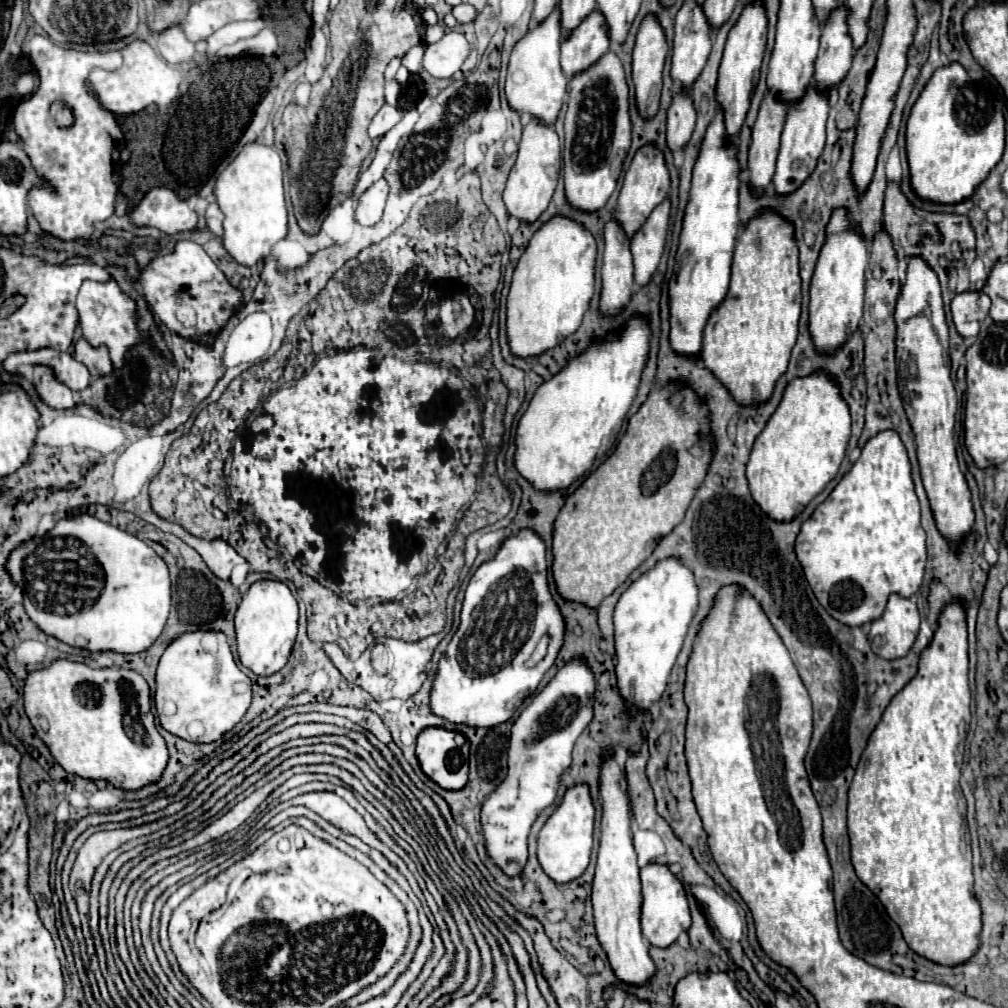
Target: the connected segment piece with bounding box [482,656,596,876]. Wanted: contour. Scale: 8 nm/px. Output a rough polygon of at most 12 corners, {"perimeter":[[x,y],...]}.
{"perimeter":[[574,656],[512,726],[508,776],[482,804],[486,850],[522,872],[596,682]]}

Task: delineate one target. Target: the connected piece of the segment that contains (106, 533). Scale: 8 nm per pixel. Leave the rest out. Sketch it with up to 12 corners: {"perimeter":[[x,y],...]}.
{"perimeter":[[80,514],[18,544],[48,636],[136,654],[170,612],[164,560]]}

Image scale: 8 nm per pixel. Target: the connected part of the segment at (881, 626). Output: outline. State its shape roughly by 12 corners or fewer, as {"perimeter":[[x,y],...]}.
{"perimeter":[[892,594],[868,640],[884,660],[904,658],[920,628],[910,598]]}

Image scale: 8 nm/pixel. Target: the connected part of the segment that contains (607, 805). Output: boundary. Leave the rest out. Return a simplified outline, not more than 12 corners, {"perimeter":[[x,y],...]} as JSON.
{"perimeter":[[614,758],[600,774],[596,934],[618,980],[654,974],[640,932],[628,792]]}

